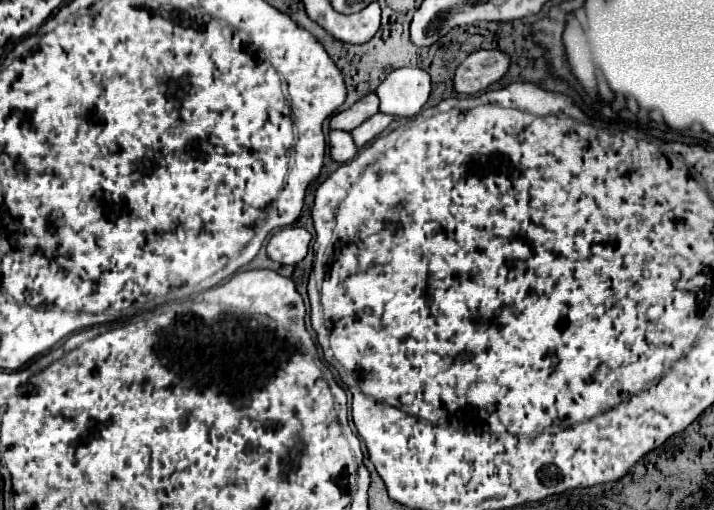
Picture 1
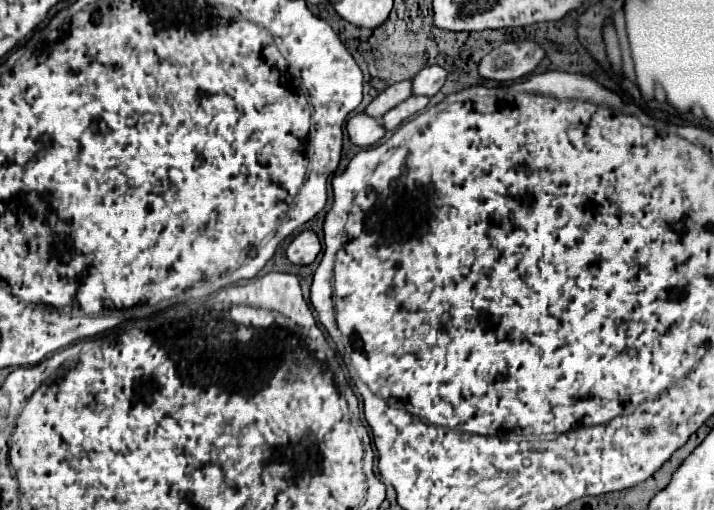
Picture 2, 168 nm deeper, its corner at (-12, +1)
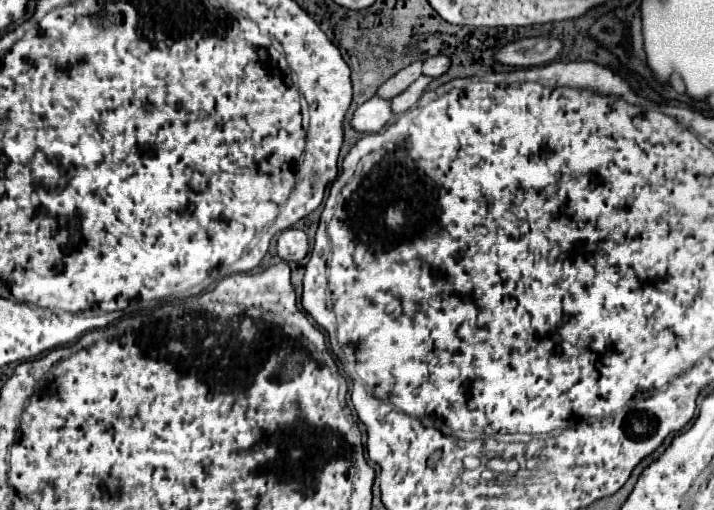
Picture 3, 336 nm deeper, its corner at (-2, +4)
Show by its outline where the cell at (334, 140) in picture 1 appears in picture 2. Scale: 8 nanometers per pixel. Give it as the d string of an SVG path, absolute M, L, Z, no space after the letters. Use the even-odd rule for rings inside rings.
M358 113L352 119L348 119L346 129L348 129L350 141L360 147L370 147L386 135L386 129L384 125L380 125L380 119L368 117L366 113Z

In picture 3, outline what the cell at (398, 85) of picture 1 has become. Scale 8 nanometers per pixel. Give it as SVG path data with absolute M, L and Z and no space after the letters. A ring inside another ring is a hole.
M434 56L422 64L422 74L430 78L438 78L448 70L448 66L450 66L450 60L446 56Z

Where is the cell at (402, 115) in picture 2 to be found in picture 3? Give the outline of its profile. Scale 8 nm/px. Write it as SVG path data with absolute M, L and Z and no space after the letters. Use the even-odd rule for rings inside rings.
M420 76L408 90L404 90L404 92L398 94L398 96L394 96L394 98L390 100L390 108L392 108L392 112L394 112L394 114L402 114L402 112L410 110L410 108L420 100L420 96L424 94L424 90L428 88L430 82L432 82L432 78Z

